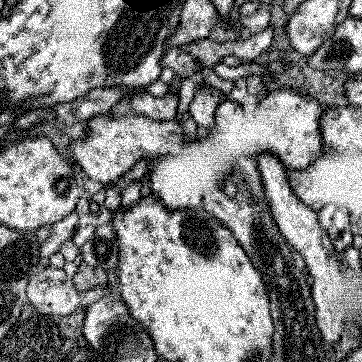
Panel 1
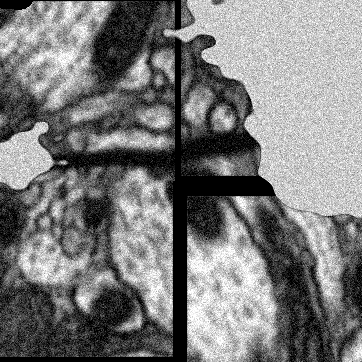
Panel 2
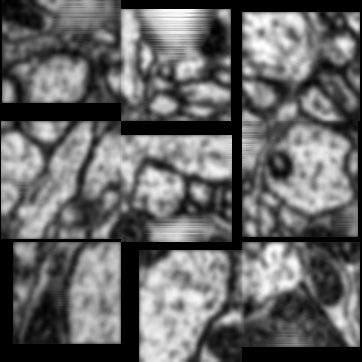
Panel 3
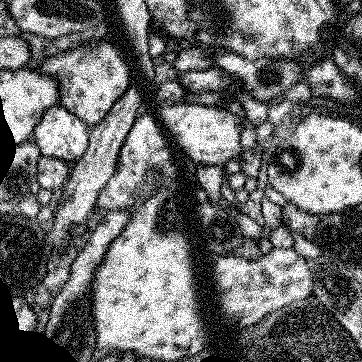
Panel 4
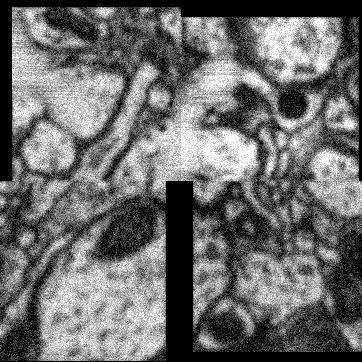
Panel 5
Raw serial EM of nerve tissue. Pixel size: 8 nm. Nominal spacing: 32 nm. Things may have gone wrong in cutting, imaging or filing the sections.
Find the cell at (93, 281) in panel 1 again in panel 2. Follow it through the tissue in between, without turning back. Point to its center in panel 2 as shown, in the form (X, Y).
(73, 241)

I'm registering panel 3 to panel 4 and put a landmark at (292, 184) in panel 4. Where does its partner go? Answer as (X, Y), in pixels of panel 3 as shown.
(285, 185)

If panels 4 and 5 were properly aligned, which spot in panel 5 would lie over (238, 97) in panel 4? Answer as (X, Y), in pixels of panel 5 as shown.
(266, 122)

